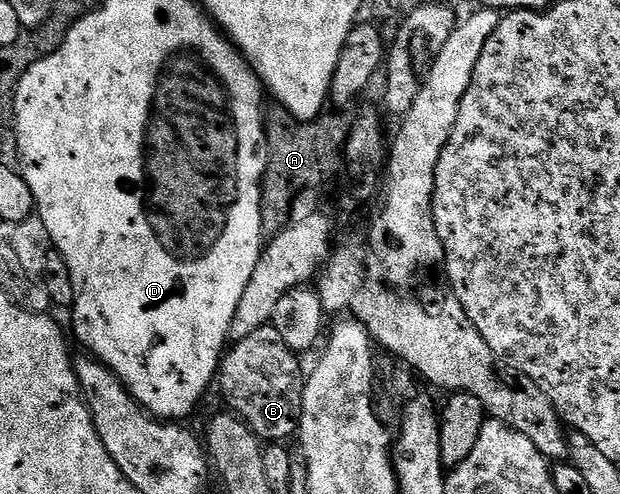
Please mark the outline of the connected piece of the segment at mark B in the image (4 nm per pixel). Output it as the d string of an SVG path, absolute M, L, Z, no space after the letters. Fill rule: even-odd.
M273 323L265 324L263 328L257 328L252 330L252 334L248 334L248 338L237 341L233 345L234 349L226 356L226 361L219 363L219 372L216 377L218 387L220 386L220 392L225 402L231 407L229 408L233 413L239 417L249 426L250 429L258 436L258 438L264 442L284 442L286 438L294 436L298 430L298 424L302 419L302 406L303 406L303 386L305 384L304 368L298 365L299 357L287 346L284 342L284 338L280 338L280 330L276 330Z

